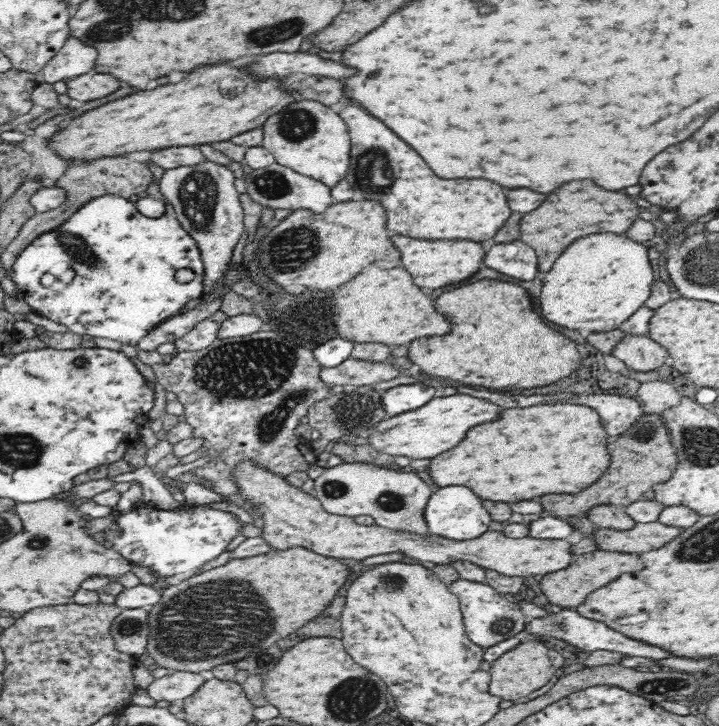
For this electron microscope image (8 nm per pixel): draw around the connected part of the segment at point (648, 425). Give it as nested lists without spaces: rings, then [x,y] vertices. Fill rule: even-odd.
[[[646,413],[640,416],[626,432],[615,436],[607,442],[610,452],[610,468],[596,480],[596,484],[588,486],[578,494],[548,494],[542,496],[542,506],[546,512],[556,514],[558,518],[566,519],[568,516],[578,516],[588,512],[592,507],[600,504],[613,504],[628,506],[640,500],[645,492],[672,478],[678,464],[678,457],[669,433],[665,426],[664,415],[660,413]]]

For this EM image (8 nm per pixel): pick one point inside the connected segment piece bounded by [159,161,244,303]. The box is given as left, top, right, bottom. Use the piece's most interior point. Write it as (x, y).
(205, 197)

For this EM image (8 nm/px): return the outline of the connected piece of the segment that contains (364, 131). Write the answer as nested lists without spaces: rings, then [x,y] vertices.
[[[350,104],[339,115],[345,120],[351,138],[351,166],[345,179],[359,198],[376,201],[384,206],[388,230],[398,230],[396,234],[420,240],[490,242],[504,226],[504,222],[507,222],[510,208],[498,184],[492,184],[488,180],[442,180],[428,168],[428,164],[424,164],[424,160],[412,148],[408,148],[408,144],[396,138],[396,134],[392,134],[380,120],[374,120],[374,116],[370,116],[362,108]]]

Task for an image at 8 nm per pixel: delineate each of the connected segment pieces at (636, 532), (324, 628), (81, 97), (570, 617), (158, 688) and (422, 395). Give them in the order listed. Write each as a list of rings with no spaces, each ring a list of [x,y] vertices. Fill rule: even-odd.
[[[658,520],[648,524],[635,523],[634,528],[627,531],[598,527],[592,534],[592,541],[596,543],[596,548],[603,551],[641,555],[664,546],[682,531],[683,528],[666,526]]]
[[[336,595],[330,604],[318,615],[316,624],[304,624],[304,628],[296,630],[292,636],[278,642],[280,648],[290,648],[298,642],[316,637],[332,637],[341,639],[341,614],[345,605],[345,596]]]
[[[93,71],[70,79],[67,83],[67,95],[73,100],[73,104],[85,103],[108,96],[118,88],[120,82],[114,76]]]
[[[562,608],[560,612],[552,613],[547,617],[531,619],[528,621],[525,631],[530,634],[530,637],[548,634],[548,636],[553,636],[558,638],[558,640],[570,642],[570,644],[574,644],[574,646],[578,646],[578,648],[582,648],[582,650],[586,650],[588,653],[596,650],[608,650],[610,652],[626,654],[627,656],[644,656],[644,658],[656,660],[678,657],[677,654],[670,654],[670,651],[665,648],[652,646],[643,640],[628,638],[602,622],[582,616],[573,608]]]
[[[172,671],[169,674],[154,679],[147,687],[148,694],[160,702],[182,702],[192,696],[207,680],[200,673]]]
[[[406,384],[406,386],[390,388],[386,394],[381,396],[381,400],[386,414],[394,417],[424,407],[434,398],[434,392],[434,387]]]

